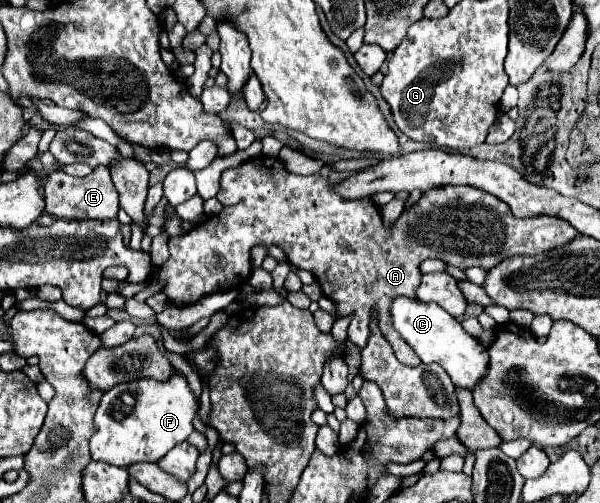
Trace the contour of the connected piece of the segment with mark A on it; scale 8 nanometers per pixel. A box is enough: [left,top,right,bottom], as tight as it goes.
[148,155,578,367]

